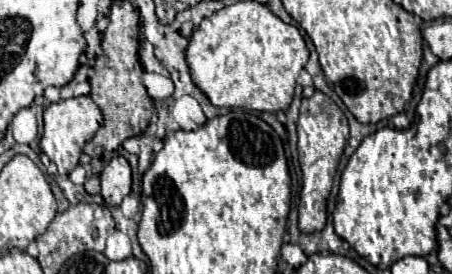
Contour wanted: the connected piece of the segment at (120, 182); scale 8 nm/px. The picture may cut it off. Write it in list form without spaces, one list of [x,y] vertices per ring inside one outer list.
[[[117,155],[101,171],[101,195],[105,199],[105,205],[121,205],[123,197],[129,195],[129,191],[131,191],[131,167],[129,167],[129,163],[127,163],[125,157]]]

